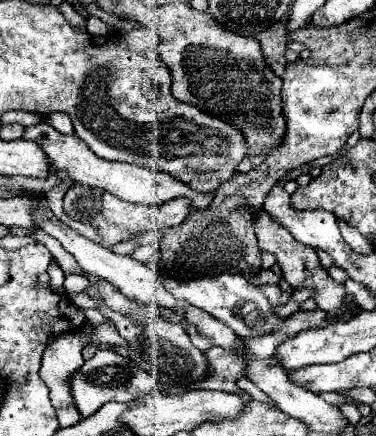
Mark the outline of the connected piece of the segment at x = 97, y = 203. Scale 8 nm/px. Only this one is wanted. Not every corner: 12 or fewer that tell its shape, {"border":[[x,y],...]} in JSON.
{"border":[[76,185],[64,213],[90,223],[112,247],[132,233],[174,227],[192,213],[186,197],[134,205]]}

